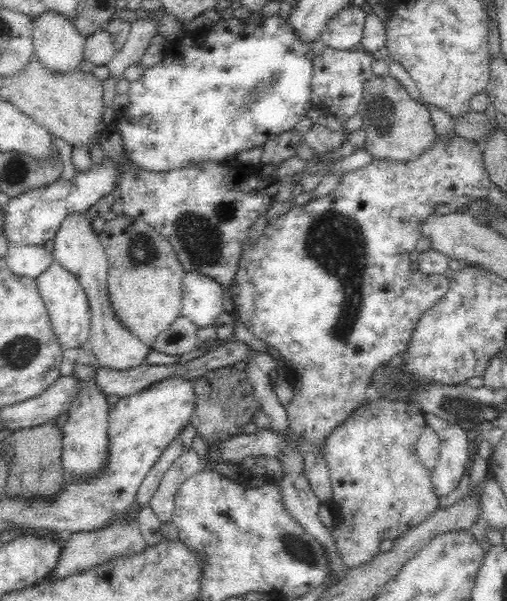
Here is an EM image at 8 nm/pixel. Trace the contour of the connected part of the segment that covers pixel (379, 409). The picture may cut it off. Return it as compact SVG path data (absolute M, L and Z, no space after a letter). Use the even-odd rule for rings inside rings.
M370 394L323 443L323 458L327 462L332 485L329 506L336 519L329 530L345 568L353 568L375 558L384 539L397 539L410 527L426 520L439 505L440 497L431 486L430 471L416 454L415 443L423 426L422 413L418 414L413 404L403 399L391 400Z

